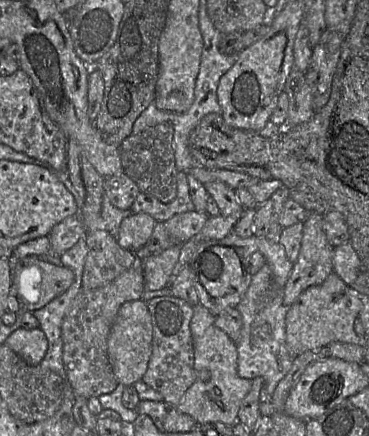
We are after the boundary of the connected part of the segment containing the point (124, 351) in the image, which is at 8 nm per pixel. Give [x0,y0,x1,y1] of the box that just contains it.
[108,300,153,386]

